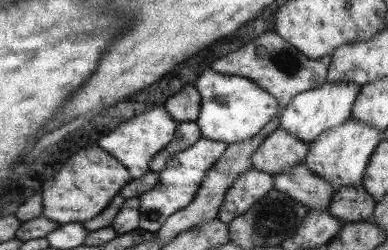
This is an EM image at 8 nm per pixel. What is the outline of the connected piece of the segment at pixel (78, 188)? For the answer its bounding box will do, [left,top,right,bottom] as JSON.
[41,147,129,223]

